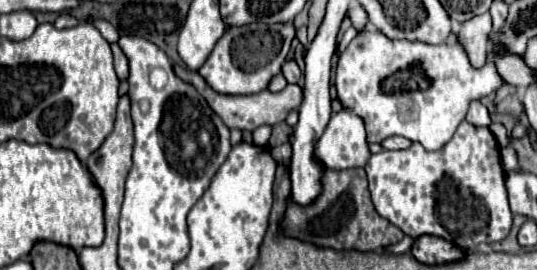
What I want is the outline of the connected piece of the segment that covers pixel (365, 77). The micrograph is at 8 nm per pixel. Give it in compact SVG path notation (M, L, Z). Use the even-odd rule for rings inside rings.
M365 28L341 54L335 82L337 98L343 102L343 106L355 110L365 120L369 142L383 142L387 136L399 134L409 138L411 142L421 142L425 150L439 150L451 140L457 124L465 118L469 102L495 92L503 84L503 78L495 70L493 54L487 56L487 64L481 70L475 70L471 68L465 50L457 42L445 42L439 46L407 40L391 42L379 30Z

